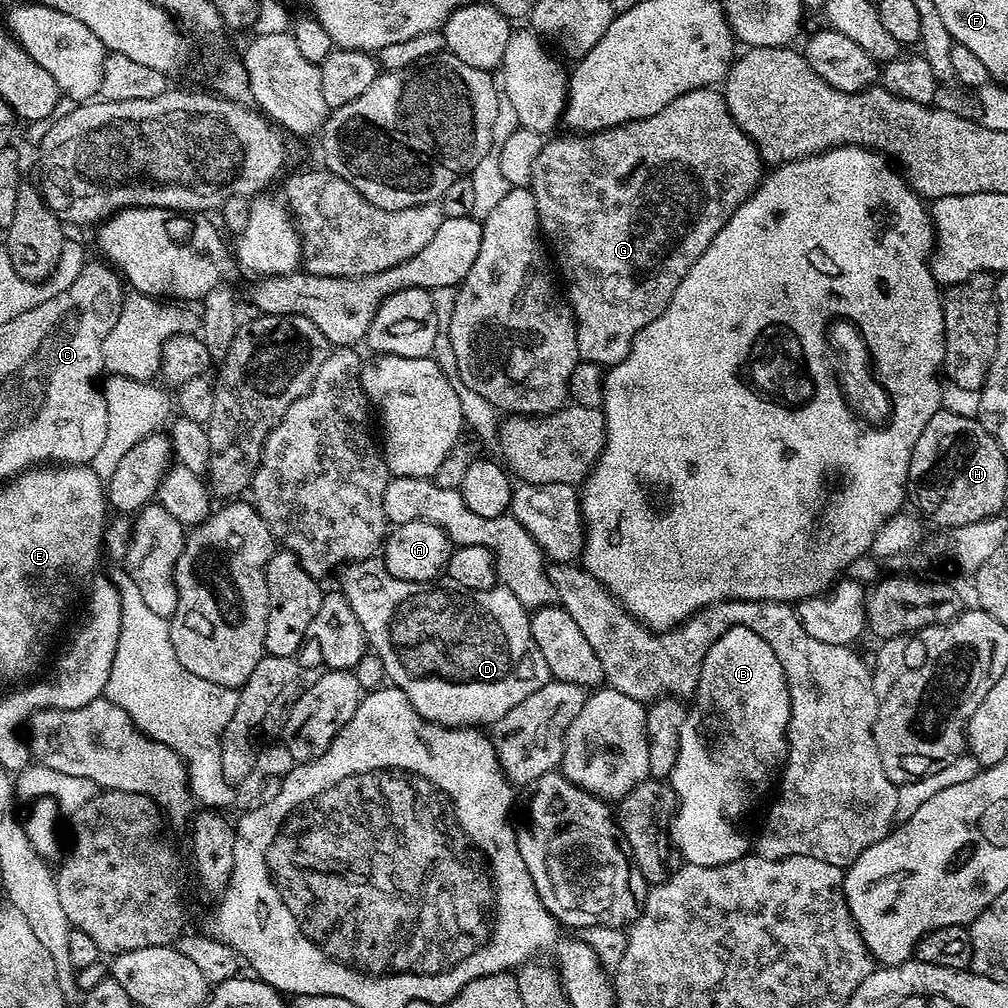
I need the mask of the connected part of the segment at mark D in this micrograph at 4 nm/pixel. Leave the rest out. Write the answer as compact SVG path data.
M380 558L356 560L354 563L347 565L339 573L339 576L339 591L343 592L350 610L354 610L354 614L364 631L364 639L370 645L371 651L381 660L385 677L398 690L402 690L402 694L406 694L406 698L410 698L410 706L414 706L414 710L423 720L429 720L447 728L491 726L495 724L498 718L502 718L502 714L510 714L510 710L514 710L514 706L518 706L518 702L530 698L530 694L534 694L534 690L542 690L542 686L548 684L550 677L546 666L546 658L542 658L542 650L538 650L538 642L534 642L534 634L530 634L529 609L524 608L522 602L518 602L518 598L514 598L514 594L510 594L508 588L497 586L490 590L473 592L471 588L457 588L455 586L439 588L439 583L436 582L427 584L410 582L402 578L394 578L390 574L390 570L386 570L383 559Z

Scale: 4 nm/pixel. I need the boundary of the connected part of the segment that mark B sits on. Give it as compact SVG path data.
M741 624L734 625L713 642L700 663L700 677L680 731L678 762L674 762L670 777L677 806L668 826L668 835L675 851L677 848L687 863L712 866L749 855L750 840L744 837L736 823L747 814L748 808L755 806L768 783L771 780L773 783L774 773L783 769L788 759L789 722L790 690L778 654L774 654L770 642L758 638L754 630Z

